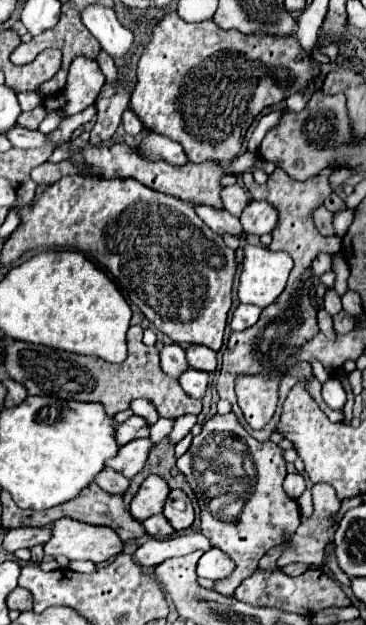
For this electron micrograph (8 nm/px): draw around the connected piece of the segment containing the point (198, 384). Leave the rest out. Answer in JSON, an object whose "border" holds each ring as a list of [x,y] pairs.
{"border":[[[185,370],[181,376],[179,376],[179,384],[181,388],[191,394],[193,398],[203,398],[205,394],[205,388],[209,384],[209,374],[207,372],[199,372],[199,370]]]}

